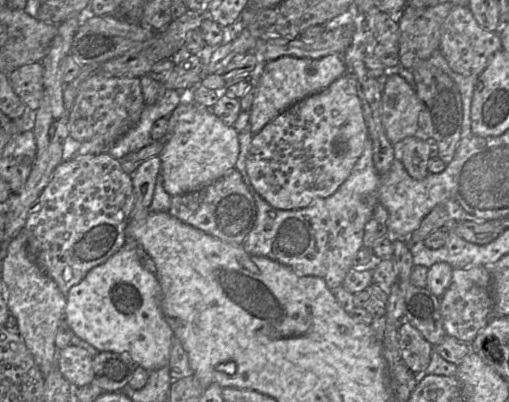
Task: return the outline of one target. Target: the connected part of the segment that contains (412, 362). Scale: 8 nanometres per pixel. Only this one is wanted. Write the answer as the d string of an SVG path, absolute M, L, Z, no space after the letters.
M407 321L398 326L398 340L400 353L410 370L424 372L430 363L433 345Z

